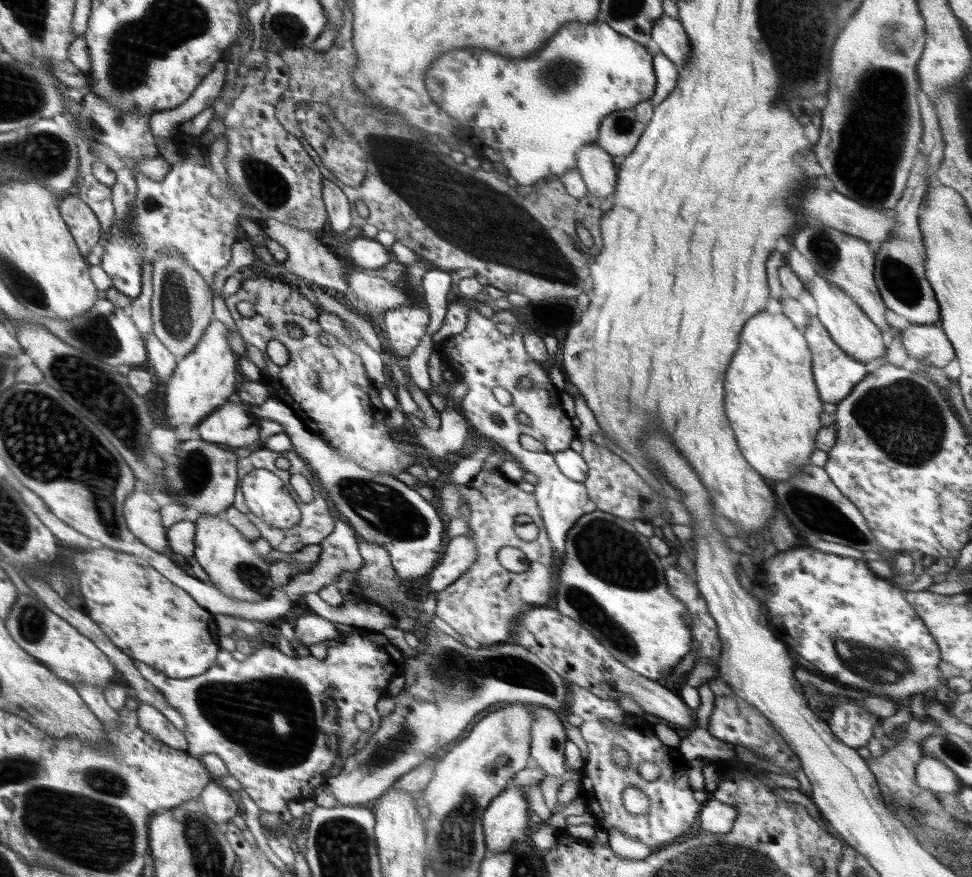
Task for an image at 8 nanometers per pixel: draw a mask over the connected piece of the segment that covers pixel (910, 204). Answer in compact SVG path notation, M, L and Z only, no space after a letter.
M919 152L909 177L906 190L896 203L895 211L897 225L891 230L891 238L881 242L881 247L875 253L873 277L880 296L888 310L896 312L898 316L907 318L916 324L938 324L940 307L935 292L926 280L925 260L926 253L923 245L923 236L919 227L918 208L922 206L923 196L927 194L927 172L924 154Z

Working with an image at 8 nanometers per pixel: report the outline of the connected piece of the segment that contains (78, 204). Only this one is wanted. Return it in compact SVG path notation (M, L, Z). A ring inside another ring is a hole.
M76 193L63 197L60 203L60 217L69 225L79 251L88 256L90 249L99 241L100 222L93 210Z

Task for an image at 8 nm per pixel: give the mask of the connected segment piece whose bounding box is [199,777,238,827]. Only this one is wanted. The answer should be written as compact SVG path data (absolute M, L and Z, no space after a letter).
M215 777L204 787L199 798L204 806L204 813L218 826L223 827L238 815L236 800L219 785Z

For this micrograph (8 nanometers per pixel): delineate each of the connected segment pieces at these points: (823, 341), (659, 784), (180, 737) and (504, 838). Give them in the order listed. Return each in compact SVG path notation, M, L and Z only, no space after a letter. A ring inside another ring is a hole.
M813 316L805 330L802 330L804 337L806 338L808 349L810 350L813 359L813 376L816 383L820 399L822 403L838 404L852 389L858 384L866 375L866 364L852 358L850 355L846 355L840 346L836 345L830 339L828 330L824 328L824 325L820 322L817 316Z
M569 683L566 700L571 714L582 717L584 722L579 726L581 736L587 745L587 758L580 774L579 796L585 802L587 812L591 812L600 829L609 833L620 830L624 836L646 844L651 852L681 841L697 826L697 818L702 804L694 799L694 789L688 782L690 761L680 748L662 743L654 733L654 725L644 722L644 718L622 712L618 700L602 700L588 689ZM607 718L620 726L617 730L605 727L601 720ZM640 720L640 726L634 726ZM620 747L628 753L627 766L618 766L611 757L611 750ZM641 762L653 762L660 769L660 776L648 782L640 776L638 767ZM635 786L648 797L649 807L646 814L630 814L623 805L622 791Z
M141 703L135 710L138 723L152 736L158 737L164 744L176 750L187 750L187 738L157 708L151 704Z
M511 781L486 807L482 825L488 852L504 853L529 833L531 810L524 790L526 787Z

